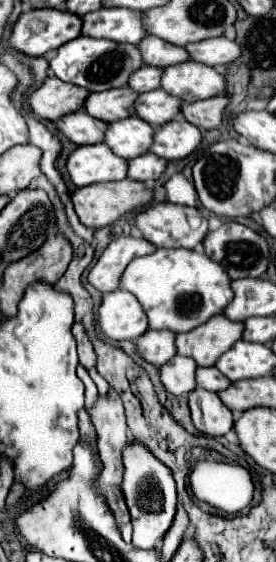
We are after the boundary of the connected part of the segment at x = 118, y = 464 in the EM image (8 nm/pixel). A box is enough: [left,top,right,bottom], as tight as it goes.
[89,390,131,542]

